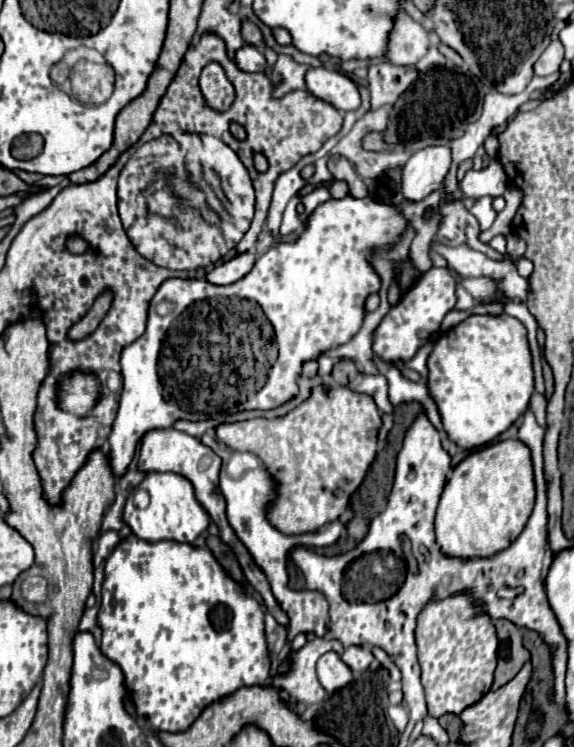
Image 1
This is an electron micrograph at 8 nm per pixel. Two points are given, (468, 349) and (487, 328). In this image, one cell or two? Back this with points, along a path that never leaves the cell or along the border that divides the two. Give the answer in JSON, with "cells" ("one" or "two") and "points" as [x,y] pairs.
{"cells":"one","points":[[477,338]]}

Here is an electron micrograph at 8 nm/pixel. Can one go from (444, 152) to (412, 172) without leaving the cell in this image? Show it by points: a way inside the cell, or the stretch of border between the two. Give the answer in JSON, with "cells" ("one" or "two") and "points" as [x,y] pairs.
{"cells":"one","points":[[432,163]]}

